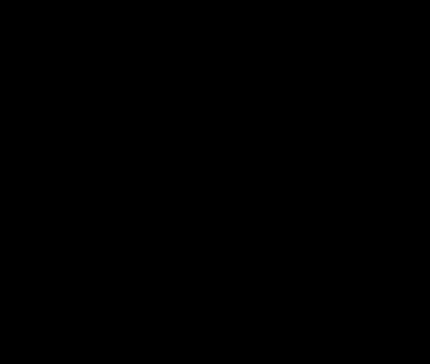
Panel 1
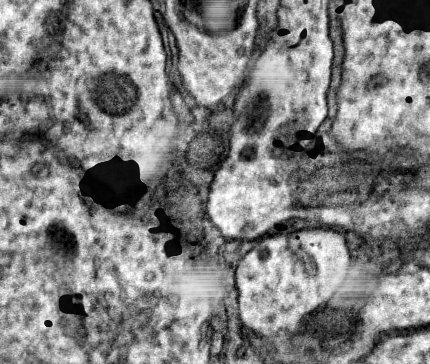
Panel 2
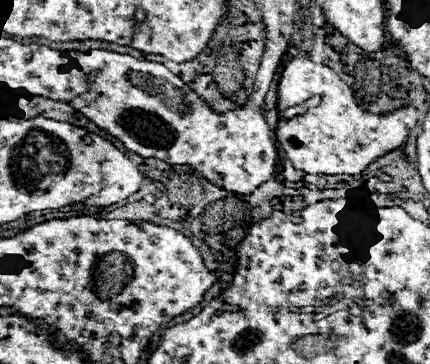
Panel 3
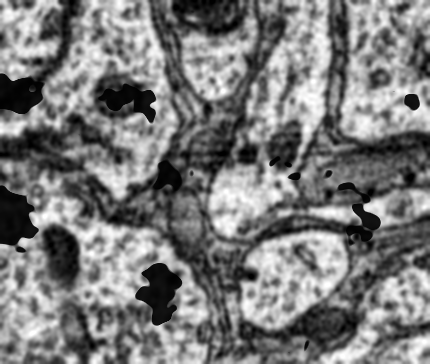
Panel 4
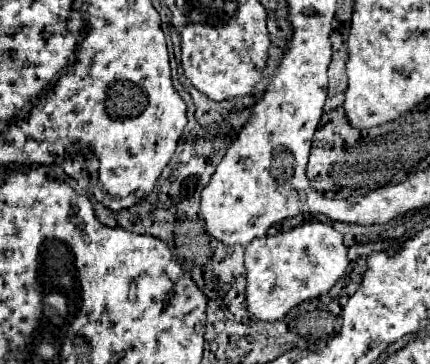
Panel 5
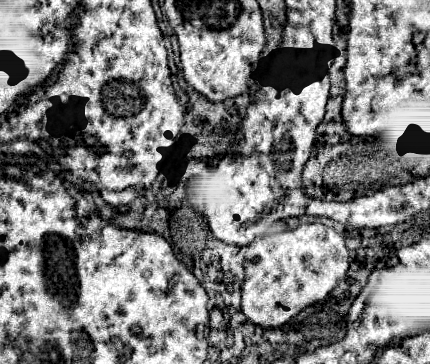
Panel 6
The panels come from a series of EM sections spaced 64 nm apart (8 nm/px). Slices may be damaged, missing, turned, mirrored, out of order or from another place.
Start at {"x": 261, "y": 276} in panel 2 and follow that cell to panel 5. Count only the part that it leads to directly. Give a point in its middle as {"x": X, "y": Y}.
{"x": 304, "y": 263}

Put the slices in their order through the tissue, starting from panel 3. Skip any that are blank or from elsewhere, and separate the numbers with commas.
3, 2, 4, 6, 5

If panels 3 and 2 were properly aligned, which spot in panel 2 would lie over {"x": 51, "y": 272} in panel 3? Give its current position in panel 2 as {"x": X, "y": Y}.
{"x": 105, "y": 30}

